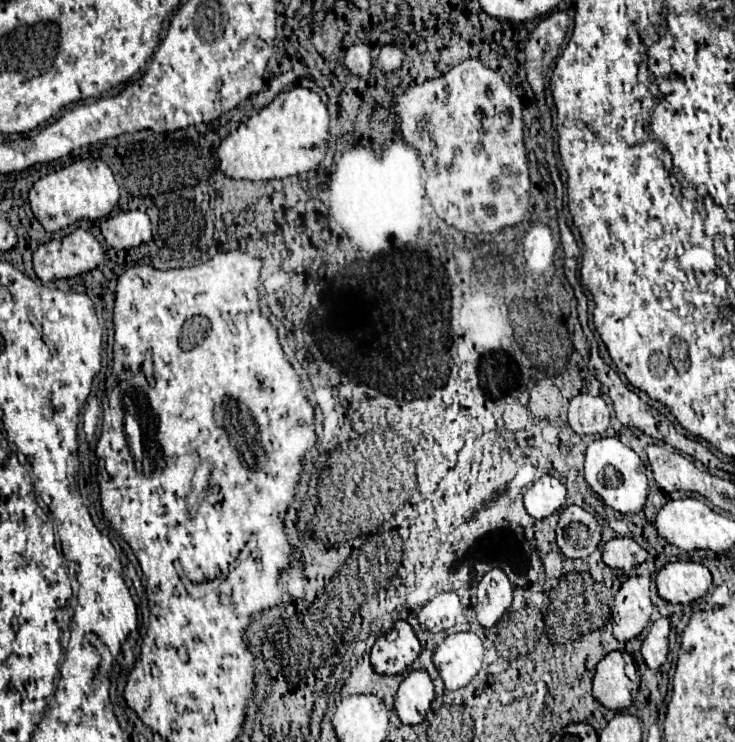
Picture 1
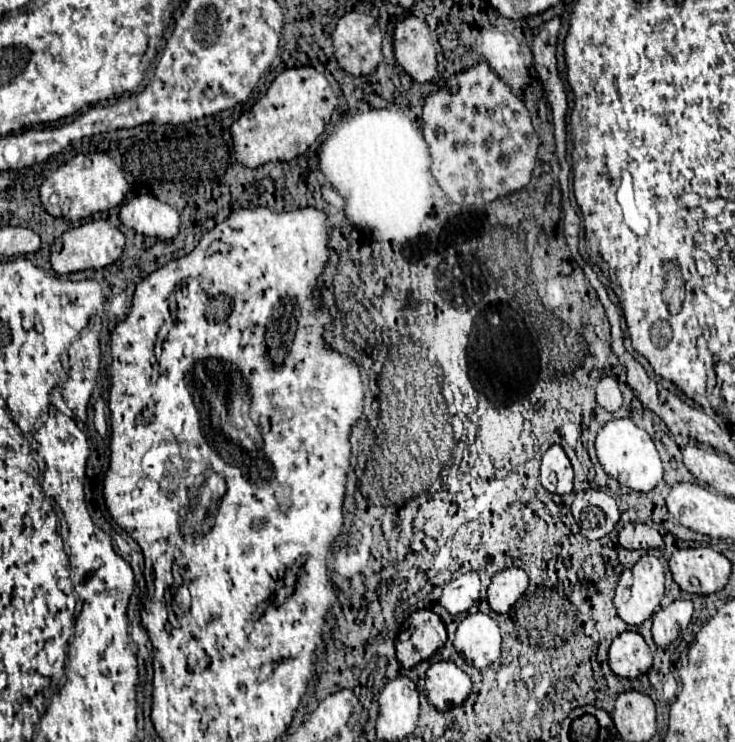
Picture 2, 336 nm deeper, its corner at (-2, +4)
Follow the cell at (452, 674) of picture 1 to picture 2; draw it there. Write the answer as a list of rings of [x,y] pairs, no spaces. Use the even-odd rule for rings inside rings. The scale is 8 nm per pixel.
[[[468,615],[456,629],[454,647],[460,657],[476,667],[484,669],[500,657],[500,629],[490,615]]]

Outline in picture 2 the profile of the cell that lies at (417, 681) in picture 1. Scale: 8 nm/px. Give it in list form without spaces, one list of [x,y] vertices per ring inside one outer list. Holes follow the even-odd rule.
[[[452,661],[432,663],[424,679],[428,703],[436,711],[448,711],[456,705],[462,705],[462,701],[470,693],[470,685],[470,677]]]

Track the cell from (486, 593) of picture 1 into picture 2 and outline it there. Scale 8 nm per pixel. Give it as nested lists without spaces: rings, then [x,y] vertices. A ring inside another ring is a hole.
[[[508,567],[494,573],[488,587],[488,605],[496,613],[508,613],[508,609],[522,597],[528,587],[528,575],[518,567]]]

